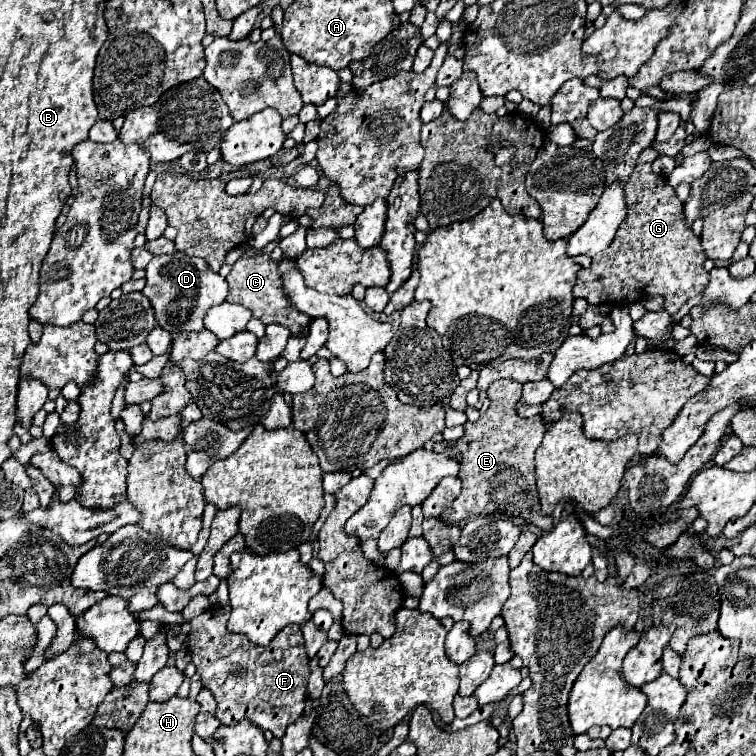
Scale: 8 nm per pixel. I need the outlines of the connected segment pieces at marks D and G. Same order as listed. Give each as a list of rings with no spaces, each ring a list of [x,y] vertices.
[[[176,252],[172,256],[154,256],[150,260],[146,266],[146,286],[142,292],[152,300],[156,322],[164,330],[172,334],[200,332],[204,328],[206,312],[212,306],[226,302],[228,284],[218,272],[212,272],[204,260]]]
[[[652,146],[640,152],[638,164],[626,184],[626,220],[620,224],[612,244],[592,258],[590,268],[578,270],[574,298],[586,298],[590,304],[632,304],[660,294],[666,300],[666,310],[676,314],[682,304],[698,296],[704,284],[708,284],[708,272],[702,268],[706,252],[686,222],[684,204],[674,188],[652,172],[652,163],[658,156],[658,150]]]

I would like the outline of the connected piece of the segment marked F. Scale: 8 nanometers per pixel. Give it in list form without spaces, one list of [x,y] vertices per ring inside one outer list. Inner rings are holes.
[[[230,606],[208,608],[190,620],[190,634],[186,642],[196,672],[202,676],[204,688],[208,688],[218,702],[216,718],[224,726],[250,720],[262,730],[270,730],[276,738],[282,738],[286,726],[300,718],[306,702],[304,692],[310,668],[306,666],[308,656],[300,626],[282,628],[268,646],[256,646],[246,636],[230,634],[226,630],[228,616]]]

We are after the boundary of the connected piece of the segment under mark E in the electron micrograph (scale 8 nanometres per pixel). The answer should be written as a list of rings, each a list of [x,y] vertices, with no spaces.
[[[500,378],[492,382],[488,396],[490,406],[488,410],[476,420],[464,424],[464,436],[452,446],[460,452],[460,480],[462,480],[462,492],[460,496],[444,510],[440,516],[442,522],[458,524],[466,522],[470,516],[480,514],[494,514],[500,512],[504,516],[520,516],[528,522],[536,522],[536,526],[544,526],[544,520],[550,518],[536,518],[534,510],[540,510],[540,506],[534,504],[534,500],[524,498],[524,484],[534,484],[534,452],[542,442],[542,436],[546,432],[542,416],[532,418],[520,418],[518,416],[518,400],[522,394],[522,384]]]

